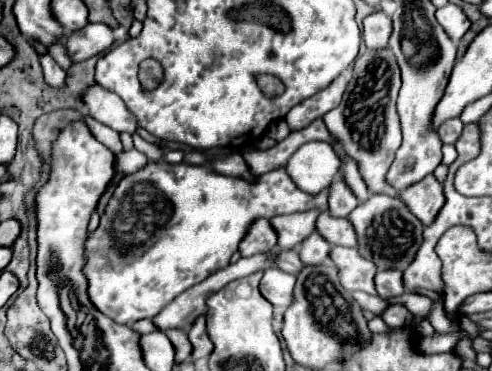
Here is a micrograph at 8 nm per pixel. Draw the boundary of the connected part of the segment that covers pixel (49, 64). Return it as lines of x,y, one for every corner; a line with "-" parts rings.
40,54
40,64
42,64
42,70
44,70
46,82
56,86
56,88
62,88
62,84
64,84
64,70
54,62
54,58
50,54

